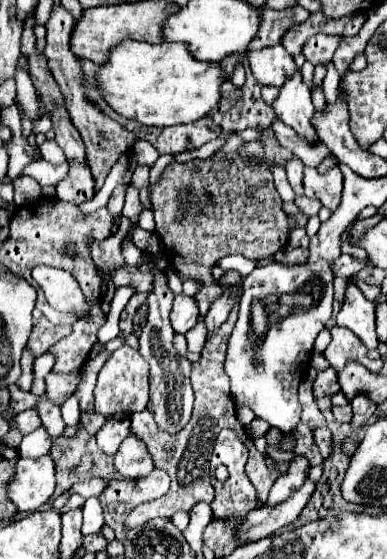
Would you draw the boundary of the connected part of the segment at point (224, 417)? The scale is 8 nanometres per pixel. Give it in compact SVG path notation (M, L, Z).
M232 286L232 298L234 298L234 308L228 316L228 320L216 330L210 334L204 350L202 350L202 358L198 362L194 362L194 368L192 368L192 388L194 388L194 412L192 412L192 418L188 422L186 428L182 428L178 434L166 434L162 430L158 430L158 426L152 422L152 414L148 410L142 410L140 414L132 414L130 420L132 420L132 432L142 438L148 446L148 452L152 454L152 460L154 460L154 466L160 468L160 470L166 470L172 478L172 486L168 490L168 494L164 494L162 498L158 500L152 500L152 502L146 502L136 506L130 516L128 516L128 522L126 522L126 530L132 530L132 526L142 526L146 522L150 522L152 518L156 516L164 516L164 518L170 518L174 512L178 510L192 510L194 504L198 502L206 502L210 504L212 498L214 498L214 486L210 482L210 471L208 467L208 458L210 458L210 452L212 452L212 446L214 446L214 440L216 436L220 434L222 428L230 428L234 430L242 444L248 448L250 452L250 458L248 458L248 478L250 482L254 484L256 488L256 494L258 494L258 502L260 506L266 504L268 500L268 490L272 488L274 480L284 474L284 470L288 468L286 462L278 462L278 472L270 470L266 466L266 460L264 456L254 448L254 442L246 436L246 430L244 426L238 422L236 418L236 404L230 396L230 386L228 386L228 374L224 374L224 354L226 354L226 348L228 348L228 338L232 334L232 328L236 324L236 316L238 316L238 304L240 304L240 298L238 298L238 286Z

